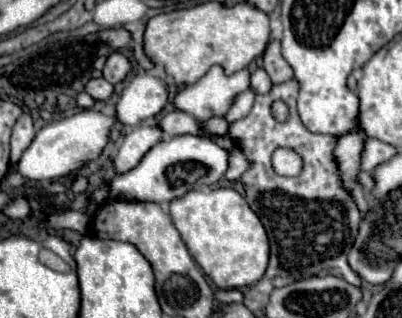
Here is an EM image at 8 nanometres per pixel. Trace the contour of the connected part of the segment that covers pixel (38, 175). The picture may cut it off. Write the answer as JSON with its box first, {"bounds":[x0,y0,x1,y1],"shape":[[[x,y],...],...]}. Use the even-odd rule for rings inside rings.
{"bounds":[16,110,116,180],"shape":[[[84,110],[70,118],[50,122],[36,134],[32,144],[26,148],[16,170],[28,180],[50,180],[48,176],[62,176],[62,174],[75,177],[76,170],[78,175],[88,162],[100,158],[102,150],[110,140],[110,130],[114,124],[116,116],[106,116],[96,110]]]}

